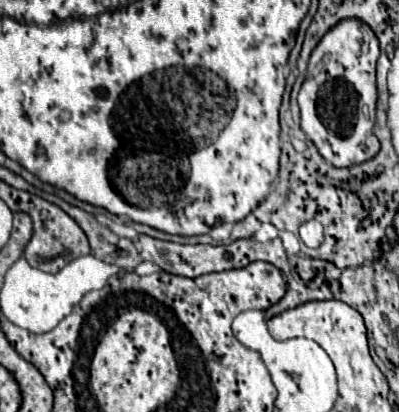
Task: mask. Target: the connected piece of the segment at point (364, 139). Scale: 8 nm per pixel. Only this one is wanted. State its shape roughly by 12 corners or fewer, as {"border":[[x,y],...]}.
{"border":[[335,25],[311,53],[301,129],[333,167],[381,151],[375,33]]}

